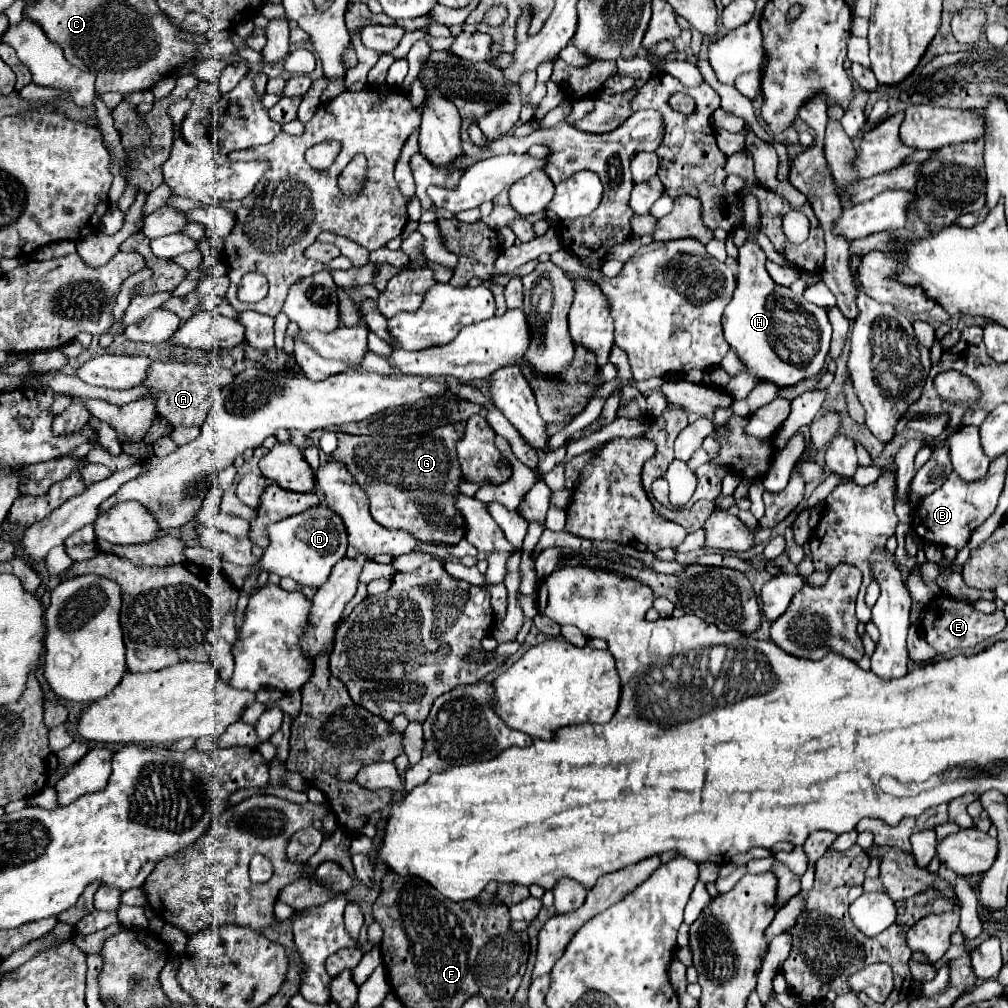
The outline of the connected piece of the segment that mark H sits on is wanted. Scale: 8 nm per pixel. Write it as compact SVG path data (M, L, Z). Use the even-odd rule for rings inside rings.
M754 240L746 242L740 248L736 276L738 286L722 314L724 338L746 367L732 376L726 386L728 394L734 400L746 398L760 382L772 382L778 388L788 388L802 380L814 378L822 370L830 346L832 326L828 322L828 314L822 308L806 302L802 296L792 298L794 294L788 288L776 286L774 280L768 276L764 262L766 256ZM776 288L780 288L780 292L776 292ZM776 354L788 362L776 358Z

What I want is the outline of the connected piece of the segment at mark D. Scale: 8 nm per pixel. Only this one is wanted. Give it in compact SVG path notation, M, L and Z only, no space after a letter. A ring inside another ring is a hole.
M324 504L268 524L266 534L270 538L270 544L264 550L262 558L256 562L256 570L290 576L302 586L322 586L328 580L334 564L344 558L348 546L348 534L344 530L342 518L338 514L332 514L332 510L328 510Z

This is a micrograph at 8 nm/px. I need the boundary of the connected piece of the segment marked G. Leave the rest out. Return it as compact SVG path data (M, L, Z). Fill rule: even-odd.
M464 422L446 424L424 434L412 436L350 436L338 434L338 448L332 458L346 464L348 472L356 478L360 488L370 500L372 518L390 530L406 530L420 542L442 542L458 544L464 538L464 518L454 508L460 478L460 462L456 458L456 442L464 436Z

